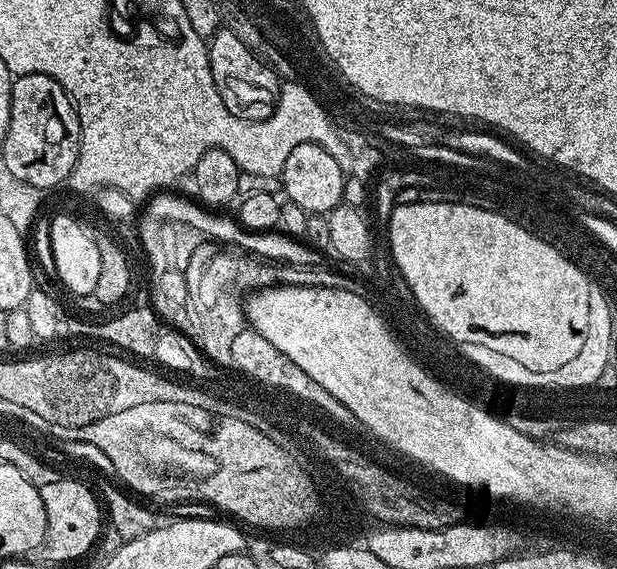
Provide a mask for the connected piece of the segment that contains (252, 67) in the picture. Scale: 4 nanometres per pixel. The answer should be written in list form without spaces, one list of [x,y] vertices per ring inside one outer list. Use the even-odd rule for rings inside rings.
[[[227,26],[219,27],[218,33],[209,37],[210,69],[216,90],[236,118],[245,120],[268,120],[278,106],[280,77],[273,68],[264,64],[245,39]]]

